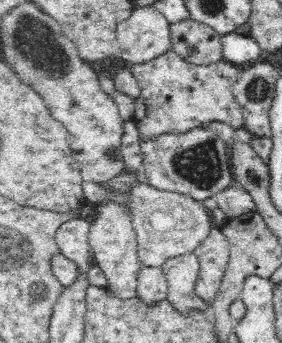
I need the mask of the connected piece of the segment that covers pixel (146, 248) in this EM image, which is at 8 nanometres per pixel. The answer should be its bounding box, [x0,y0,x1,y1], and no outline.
[82,181,215,267]

